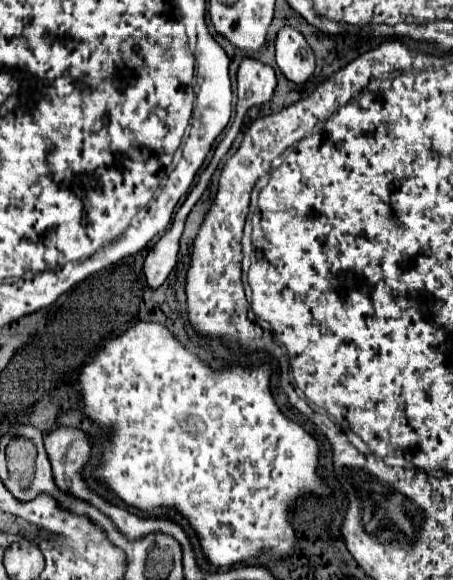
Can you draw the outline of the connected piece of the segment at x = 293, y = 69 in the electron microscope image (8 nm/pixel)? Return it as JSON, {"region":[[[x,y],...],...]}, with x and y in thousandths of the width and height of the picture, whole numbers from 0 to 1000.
{"region":[[[627,43],[605,71],[609,109],[618,122],[649,143],[675,143],[693,126],[693,91],[671,60],[640,43]]]}

